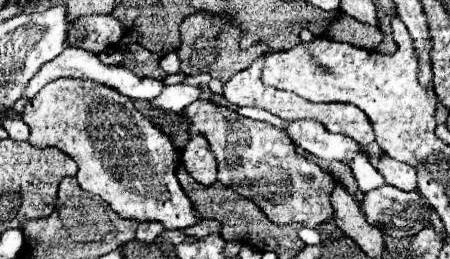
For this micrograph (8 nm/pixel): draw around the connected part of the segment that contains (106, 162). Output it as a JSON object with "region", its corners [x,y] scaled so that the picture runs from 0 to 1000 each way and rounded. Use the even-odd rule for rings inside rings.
{"region":[[[129,301],[58,402],[49,463],[67,486],[67,556],[124,564],[156,595],[173,633],[173,710],[218,749],[271,842],[351,849],[373,888],[453,849],[391,687],[404,587],[351,479],[302,425],[293,378],[262,347],[209,309]]]}

